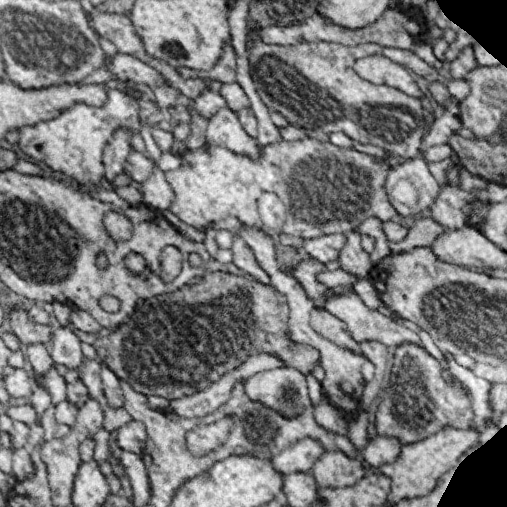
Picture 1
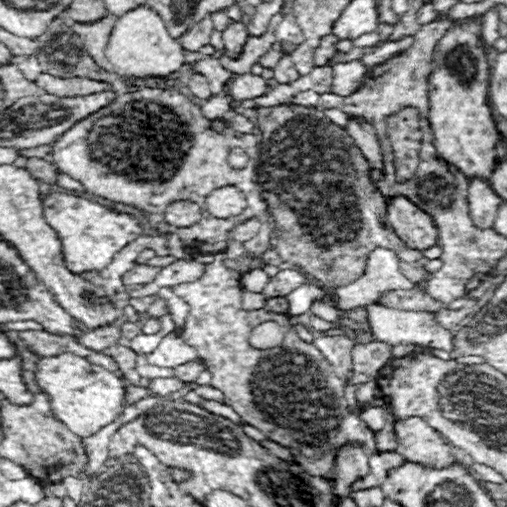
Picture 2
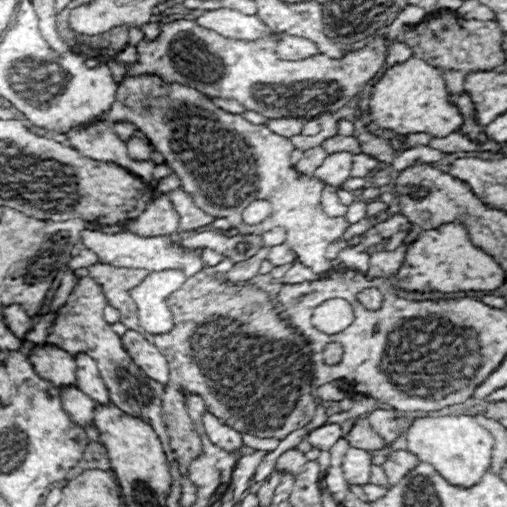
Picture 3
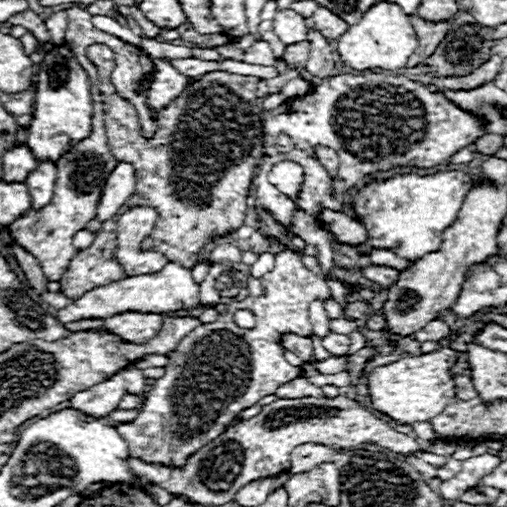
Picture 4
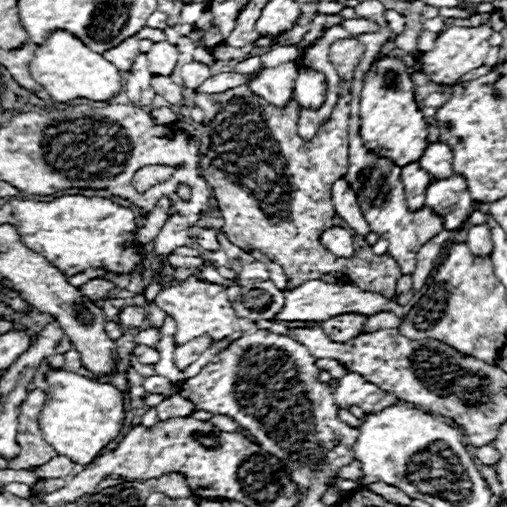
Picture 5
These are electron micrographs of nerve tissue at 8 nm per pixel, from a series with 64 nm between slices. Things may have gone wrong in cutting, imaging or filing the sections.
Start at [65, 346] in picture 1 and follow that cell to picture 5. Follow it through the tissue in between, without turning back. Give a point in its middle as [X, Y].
[193, 74]

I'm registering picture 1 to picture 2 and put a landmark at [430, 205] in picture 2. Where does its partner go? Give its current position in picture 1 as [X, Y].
[272, 411]

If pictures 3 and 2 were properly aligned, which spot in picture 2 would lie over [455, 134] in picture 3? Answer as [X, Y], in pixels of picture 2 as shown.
[54, 353]

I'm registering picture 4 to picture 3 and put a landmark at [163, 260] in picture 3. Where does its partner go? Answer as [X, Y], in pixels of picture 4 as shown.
[145, 288]

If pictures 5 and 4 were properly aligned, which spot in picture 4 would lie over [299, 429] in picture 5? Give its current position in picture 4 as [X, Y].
[184, 423]

